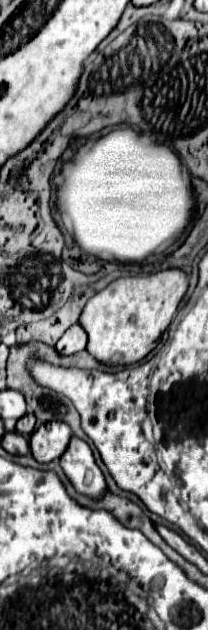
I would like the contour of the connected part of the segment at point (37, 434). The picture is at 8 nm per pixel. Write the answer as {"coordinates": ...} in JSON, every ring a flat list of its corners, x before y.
{"coordinates":[[46,422,40,428,36,428,34,434,30,436,32,456,40,464,58,460,66,452,70,438,72,438,70,426,66,426,64,422]]}

